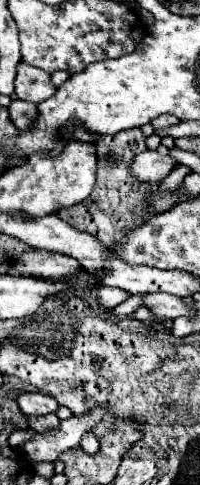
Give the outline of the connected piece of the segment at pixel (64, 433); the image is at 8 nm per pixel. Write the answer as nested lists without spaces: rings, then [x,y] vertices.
[[[95,409],[89,415],[83,417],[71,417],[65,421],[59,421],[57,429],[35,433],[29,441],[25,441],[25,455],[31,459],[31,463],[39,461],[57,461],[59,455],[67,449],[77,449],[83,433],[93,429],[97,421],[103,417],[103,409]]]

